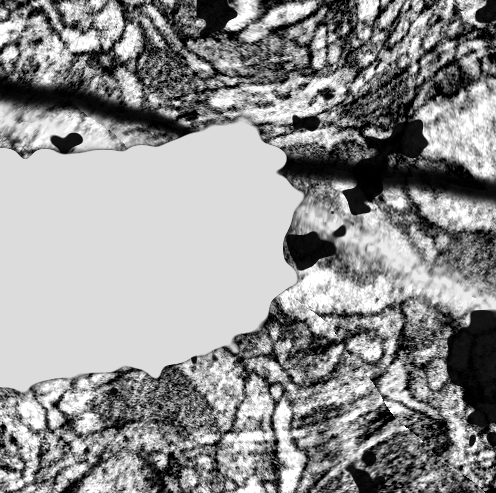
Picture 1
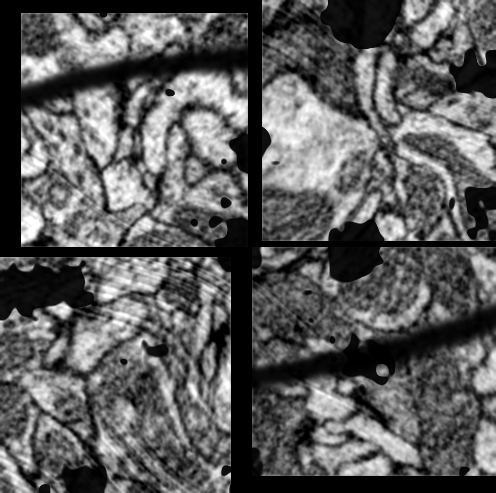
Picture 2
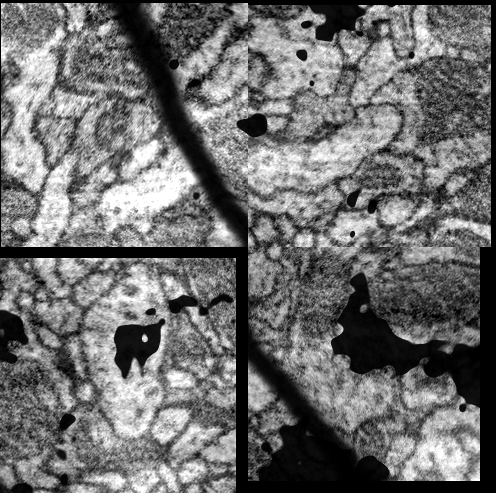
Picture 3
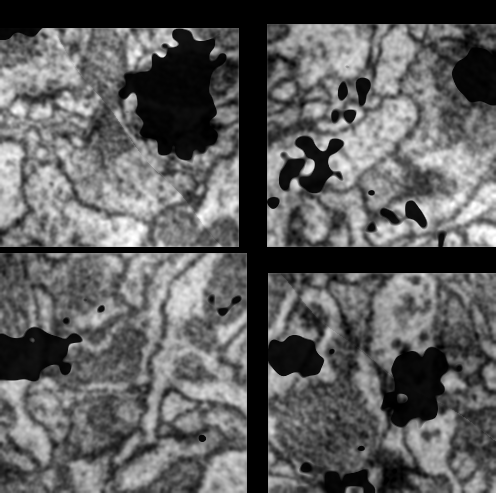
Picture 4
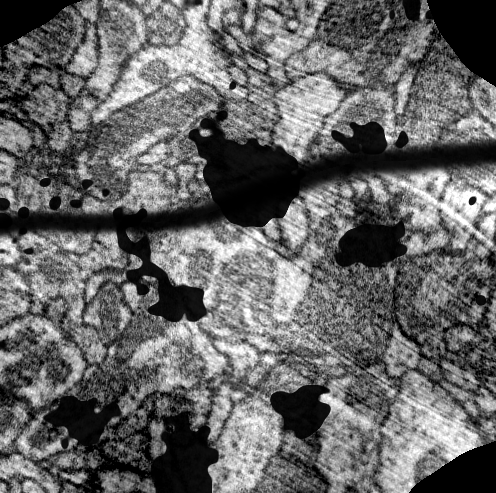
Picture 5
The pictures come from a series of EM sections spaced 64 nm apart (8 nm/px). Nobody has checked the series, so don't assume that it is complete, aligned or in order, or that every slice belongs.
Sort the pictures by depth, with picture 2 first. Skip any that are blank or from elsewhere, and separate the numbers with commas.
2, 1, 4, 3, 5

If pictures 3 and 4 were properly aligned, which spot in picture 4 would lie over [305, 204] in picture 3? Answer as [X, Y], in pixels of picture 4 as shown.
[335, 193]

